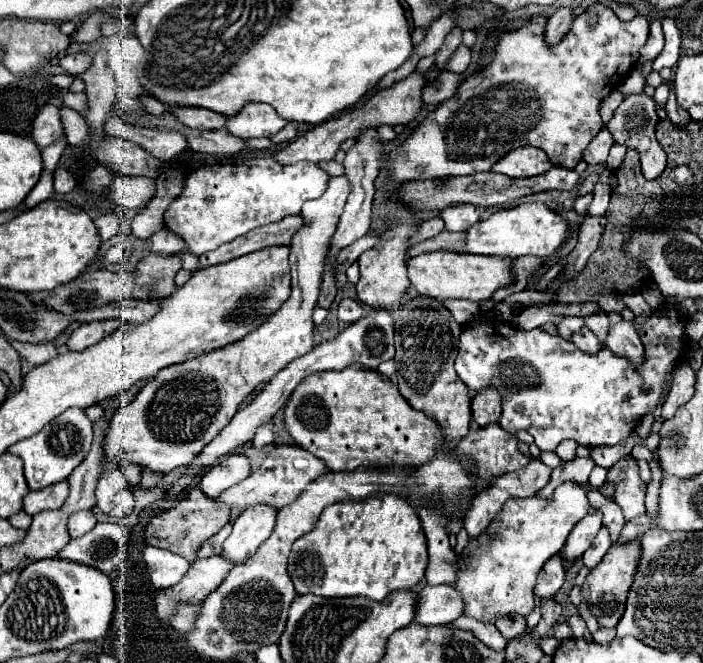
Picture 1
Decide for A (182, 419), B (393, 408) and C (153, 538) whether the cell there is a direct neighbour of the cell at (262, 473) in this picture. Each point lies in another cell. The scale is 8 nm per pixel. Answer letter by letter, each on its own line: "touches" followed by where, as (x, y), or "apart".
A: apart
B: touches (314, 455)
C: touches (223, 504)

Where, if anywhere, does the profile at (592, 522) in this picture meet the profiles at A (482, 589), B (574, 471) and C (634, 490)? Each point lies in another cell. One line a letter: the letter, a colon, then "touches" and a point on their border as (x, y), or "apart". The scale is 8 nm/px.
A: touches (573, 527)
B: apart
C: apart

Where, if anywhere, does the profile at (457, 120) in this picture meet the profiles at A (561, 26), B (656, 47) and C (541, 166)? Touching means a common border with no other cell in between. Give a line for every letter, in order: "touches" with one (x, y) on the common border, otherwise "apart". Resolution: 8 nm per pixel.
A: touches (563, 36)
B: touches (643, 46)
C: touches (522, 147)

